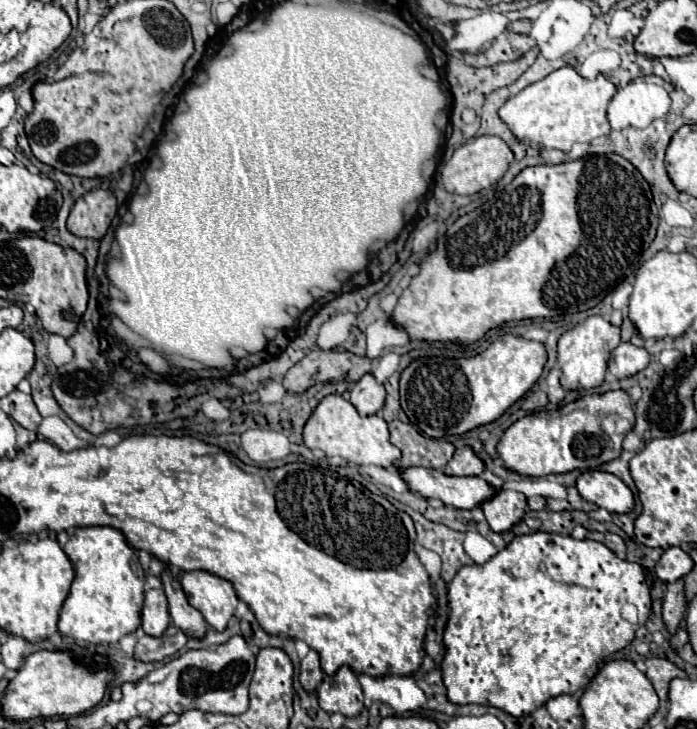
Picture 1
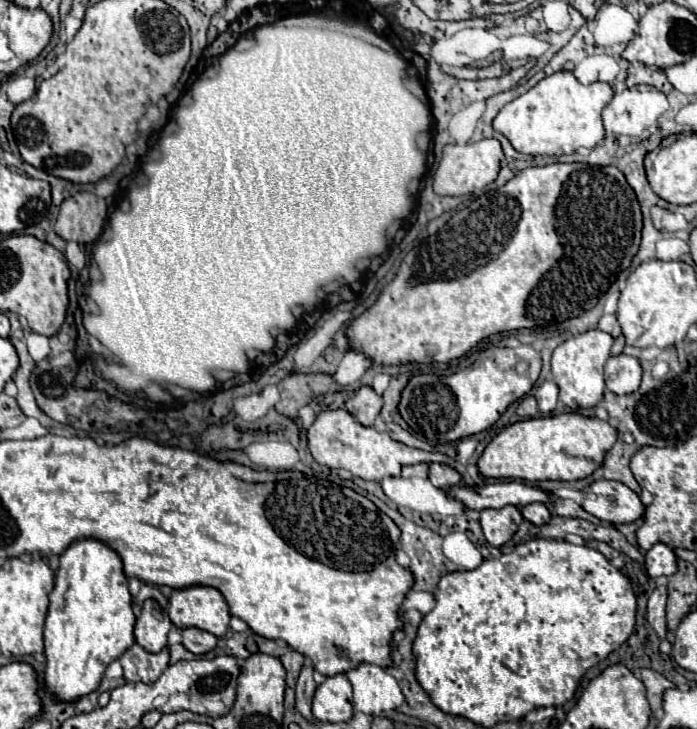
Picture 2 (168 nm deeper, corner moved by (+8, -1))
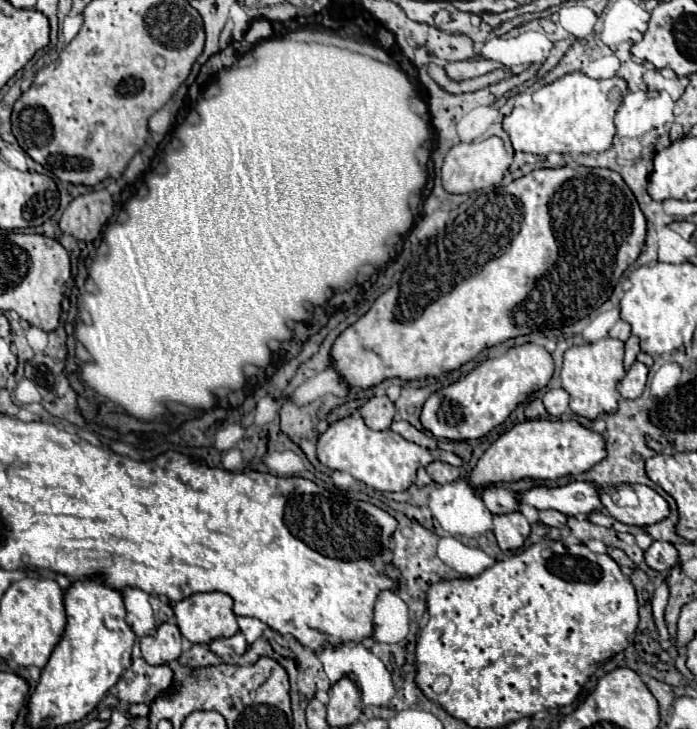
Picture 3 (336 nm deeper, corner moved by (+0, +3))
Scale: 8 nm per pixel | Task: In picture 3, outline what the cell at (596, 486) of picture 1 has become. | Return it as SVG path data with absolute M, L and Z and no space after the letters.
M633 485L633 491L635 491L637 497L639 497L637 509L615 505L615 503L611 501L607 489L601 489L603 509L605 509L611 517L615 517L619 523L639 525L639 527L657 523L657 521L661 521L661 519L665 519L665 517L669 515L669 505L667 505L667 501L665 501L657 491L653 491L653 489L647 487L647 485Z

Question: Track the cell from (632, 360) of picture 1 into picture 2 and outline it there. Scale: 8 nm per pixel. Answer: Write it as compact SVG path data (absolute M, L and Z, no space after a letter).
M615 355L609 357L605 365L605 385L615 395L629 395L639 389L641 383L641 365L635 357L629 355Z

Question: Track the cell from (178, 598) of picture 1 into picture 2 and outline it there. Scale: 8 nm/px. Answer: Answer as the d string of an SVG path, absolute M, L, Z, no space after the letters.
M181 629L183 635L183 645L195 653L195 655L205 655L217 647L217 637L211 633L203 633L201 629Z

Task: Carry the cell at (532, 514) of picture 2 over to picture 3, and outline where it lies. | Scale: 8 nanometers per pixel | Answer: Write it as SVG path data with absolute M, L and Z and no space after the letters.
M553 509L539 511L539 519L541 519L541 523L545 523L549 527L563 527L567 523L567 515L563 515L559 511L553 511Z

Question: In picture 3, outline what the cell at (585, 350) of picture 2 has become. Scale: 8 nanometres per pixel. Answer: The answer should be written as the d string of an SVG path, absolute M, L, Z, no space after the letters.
M603 337L595 343L575 345L565 351L565 361L561 369L563 389L569 393L569 407L583 417L595 419L601 413L613 413L617 409L619 393L615 385L623 379L623 341L613 337Z

